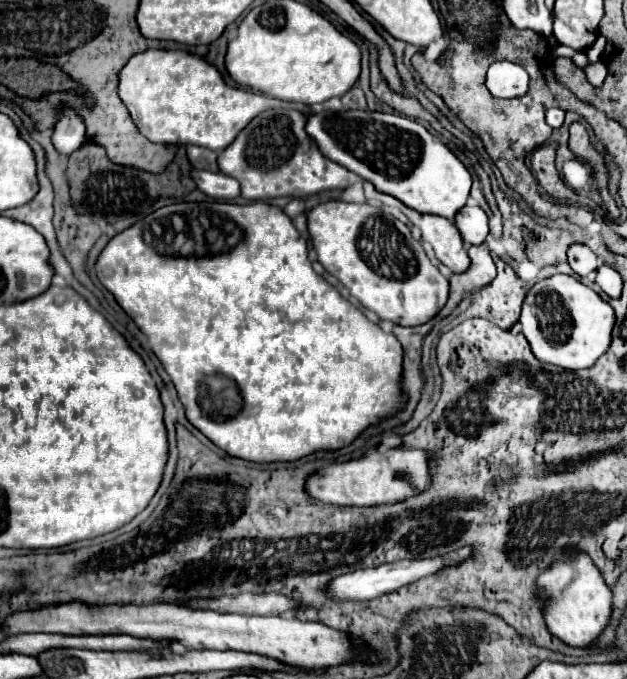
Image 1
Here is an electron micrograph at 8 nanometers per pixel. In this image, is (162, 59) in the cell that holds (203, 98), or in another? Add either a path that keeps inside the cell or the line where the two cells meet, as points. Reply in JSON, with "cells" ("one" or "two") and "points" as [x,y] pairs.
{"cells":"one","points":[[193,99],[168,80]]}

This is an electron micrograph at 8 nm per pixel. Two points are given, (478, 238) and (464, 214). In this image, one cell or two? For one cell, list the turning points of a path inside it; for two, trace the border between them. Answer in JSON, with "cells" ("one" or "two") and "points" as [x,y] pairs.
{"cells":"one","points":[[472,228]]}

